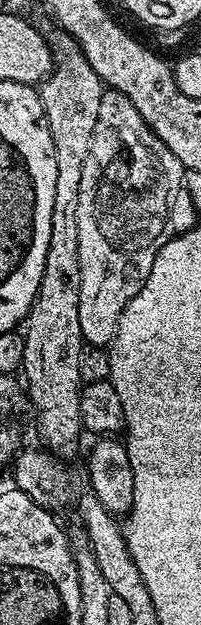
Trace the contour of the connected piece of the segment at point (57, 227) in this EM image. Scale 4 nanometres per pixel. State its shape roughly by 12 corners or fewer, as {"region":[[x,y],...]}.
{"region":[[71,34],[47,35],[39,91],[58,185],[22,330],[41,443],[82,435],[78,196],[106,87]]}

